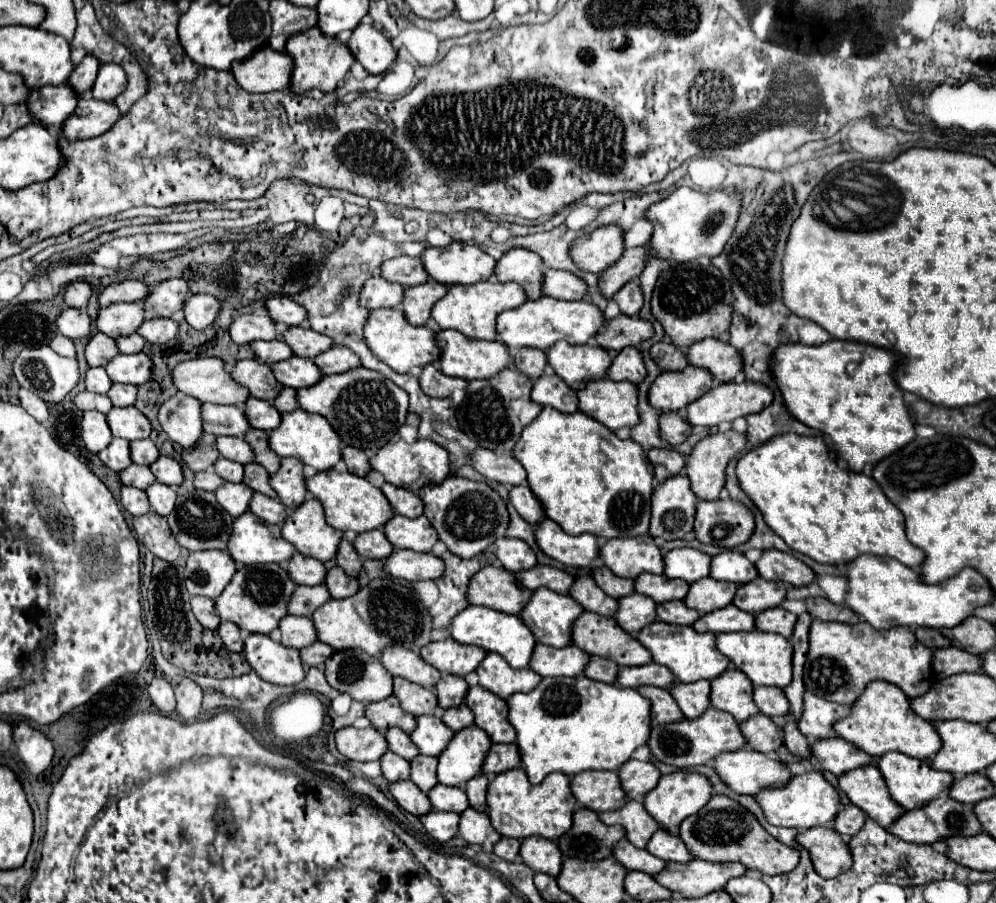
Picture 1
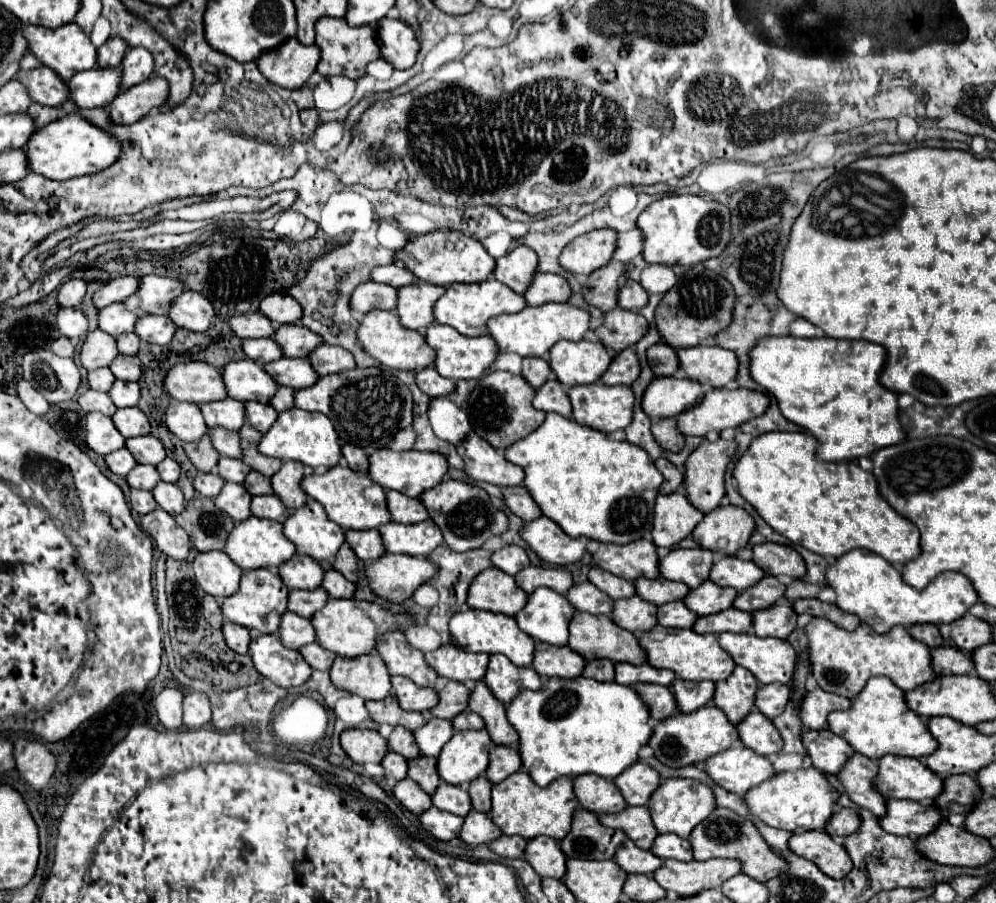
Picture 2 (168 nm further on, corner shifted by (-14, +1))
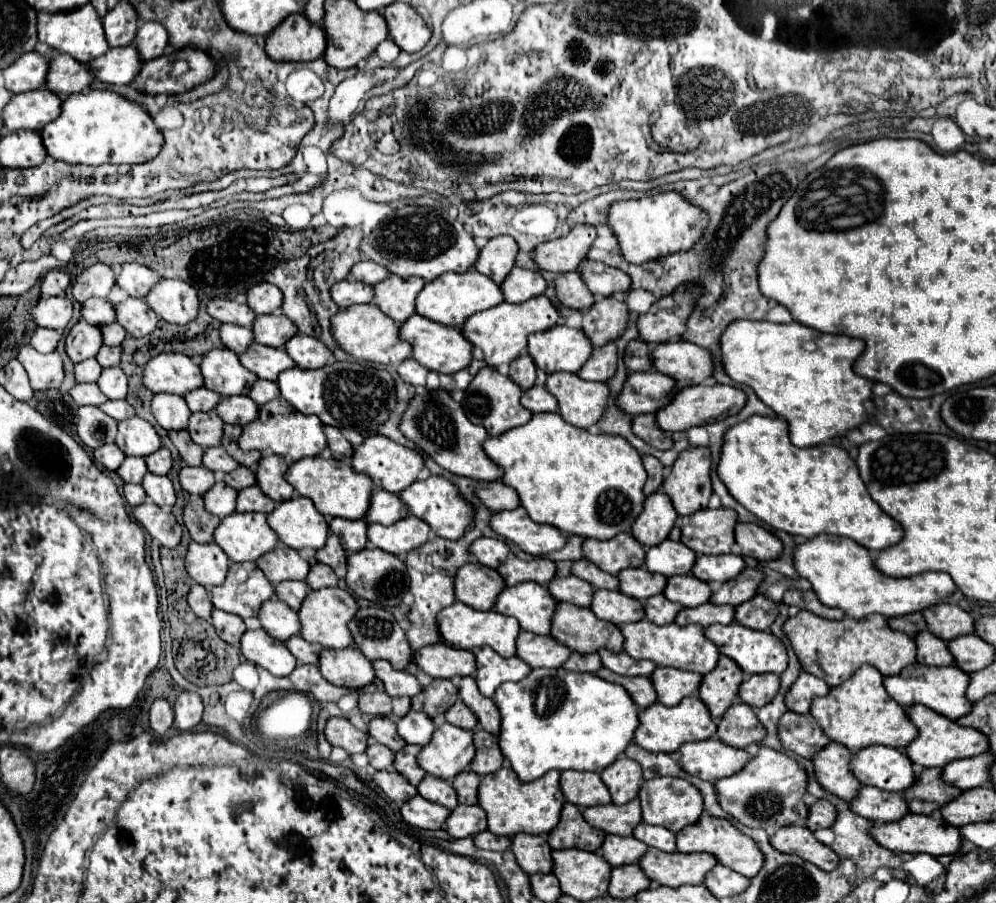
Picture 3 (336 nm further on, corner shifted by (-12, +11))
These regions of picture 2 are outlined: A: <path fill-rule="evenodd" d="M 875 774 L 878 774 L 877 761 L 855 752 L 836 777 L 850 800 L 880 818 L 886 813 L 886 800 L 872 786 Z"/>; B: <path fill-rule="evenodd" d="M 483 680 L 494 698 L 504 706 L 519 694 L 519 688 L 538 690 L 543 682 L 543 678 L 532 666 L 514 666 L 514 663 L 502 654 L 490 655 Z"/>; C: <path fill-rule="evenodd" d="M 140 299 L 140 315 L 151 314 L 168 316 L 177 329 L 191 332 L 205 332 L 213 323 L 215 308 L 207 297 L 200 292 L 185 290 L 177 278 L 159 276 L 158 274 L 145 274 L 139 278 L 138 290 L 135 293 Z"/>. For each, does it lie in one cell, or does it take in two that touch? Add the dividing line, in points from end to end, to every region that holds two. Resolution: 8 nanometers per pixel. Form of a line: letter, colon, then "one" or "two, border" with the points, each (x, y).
A: one
B: one
C: two, border (185, 290), (170, 302), (167, 315)

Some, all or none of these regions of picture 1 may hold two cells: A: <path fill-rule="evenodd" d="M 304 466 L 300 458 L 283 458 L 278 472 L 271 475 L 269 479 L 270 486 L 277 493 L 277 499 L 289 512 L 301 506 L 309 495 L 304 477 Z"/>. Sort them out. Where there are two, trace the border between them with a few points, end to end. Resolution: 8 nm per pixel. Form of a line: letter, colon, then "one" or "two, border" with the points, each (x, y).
A: one

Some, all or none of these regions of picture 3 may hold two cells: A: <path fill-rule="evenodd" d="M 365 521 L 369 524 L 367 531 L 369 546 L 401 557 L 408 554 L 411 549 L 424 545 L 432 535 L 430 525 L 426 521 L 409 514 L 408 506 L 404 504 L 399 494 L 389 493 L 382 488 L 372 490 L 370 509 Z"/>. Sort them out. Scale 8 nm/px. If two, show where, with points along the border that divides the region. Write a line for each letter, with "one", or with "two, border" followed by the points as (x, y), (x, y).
A: two, border (408, 514), (390, 524), (382, 524), (380, 522), (371, 522), (369, 524)

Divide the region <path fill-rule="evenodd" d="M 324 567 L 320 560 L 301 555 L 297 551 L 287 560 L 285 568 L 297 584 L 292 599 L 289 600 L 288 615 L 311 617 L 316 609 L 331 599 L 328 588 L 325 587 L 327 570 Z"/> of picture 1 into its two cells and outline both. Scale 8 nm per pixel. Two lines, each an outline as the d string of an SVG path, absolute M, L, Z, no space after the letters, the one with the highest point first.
M297 552L287 560L287 568L290 578L297 585L306 585L309 587L325 583L326 568L320 560L312 559L311 556L301 555Z
M325 583L316 586L297 585L289 600L288 615L311 617L313 612L321 608L331 599Z

